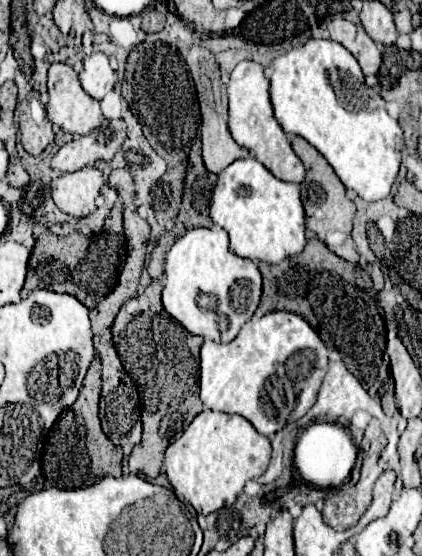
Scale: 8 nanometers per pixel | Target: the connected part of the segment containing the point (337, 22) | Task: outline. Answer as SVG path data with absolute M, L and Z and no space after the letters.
M337 16L329 24L329 32L331 32L331 40L343 44L357 58L365 76L377 74L381 66L381 50L375 46L375 42L367 36L363 28L355 26L343 16Z

